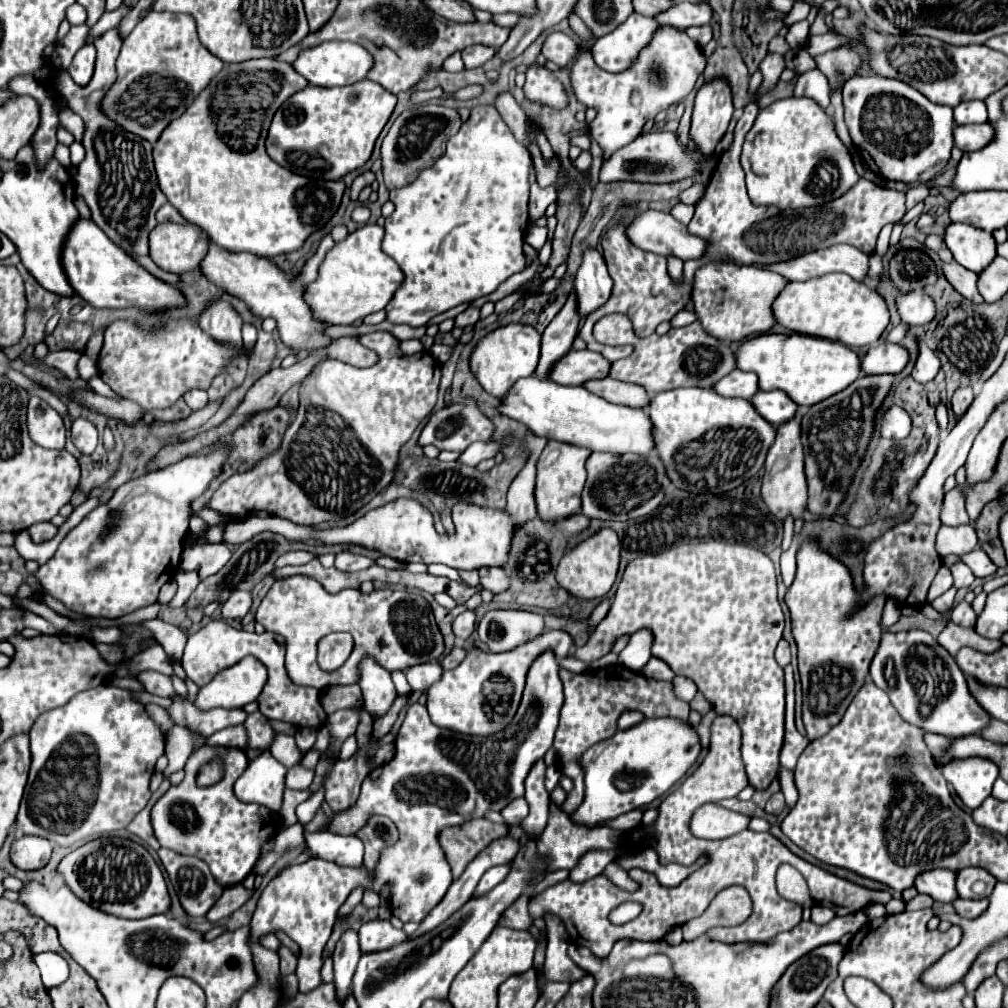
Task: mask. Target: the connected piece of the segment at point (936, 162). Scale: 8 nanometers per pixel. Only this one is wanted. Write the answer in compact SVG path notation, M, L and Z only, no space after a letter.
M877 75L851 77L843 85L845 125L867 167L887 181L929 181L939 175L953 149L953 109L927 101L917 89Z

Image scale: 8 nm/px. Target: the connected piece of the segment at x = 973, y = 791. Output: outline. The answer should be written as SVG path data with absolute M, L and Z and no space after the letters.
M955 757L941 763L939 769L969 809L975 809L981 801L985 801L985 797L991 795L993 781L999 777L999 767L991 759L983 757Z

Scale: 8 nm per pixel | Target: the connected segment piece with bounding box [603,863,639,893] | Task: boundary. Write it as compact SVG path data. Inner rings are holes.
M609 863L603 873L605 873L617 887L621 887L621 889L625 889L625 891L631 891L631 893L633 893L633 891L639 889L639 883L633 881L633 879L629 877L629 873L625 873L625 869L621 869L621 867L615 865L615 863Z

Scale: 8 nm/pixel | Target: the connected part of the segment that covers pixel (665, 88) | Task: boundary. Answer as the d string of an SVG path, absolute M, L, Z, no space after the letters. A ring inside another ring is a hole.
M661 25L651 41L639 51L637 61L621 73L603 71L591 57L589 49L581 49L569 35L553 31L547 35L541 53L569 73L571 91L579 103L593 107L597 117L591 121L591 139L603 149L603 161L607 161L617 149L637 139L643 125L657 113L681 103L695 87L697 77L705 69L705 55L697 43L693 43L685 31L673 25Z

